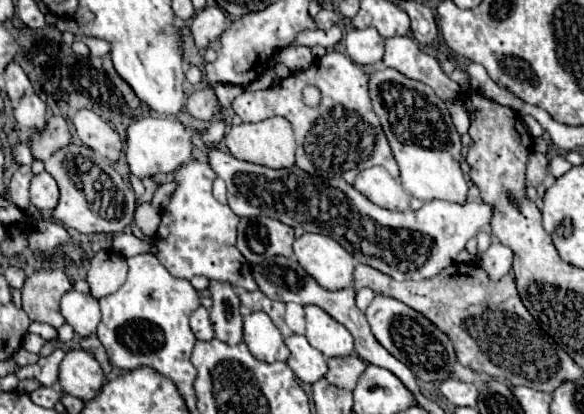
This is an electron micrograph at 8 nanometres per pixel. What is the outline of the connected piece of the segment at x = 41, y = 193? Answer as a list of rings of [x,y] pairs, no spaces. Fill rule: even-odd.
[[[41,172],[37,176],[33,176],[31,180],[31,202],[35,208],[49,212],[57,206],[59,202],[59,188],[57,182],[53,180],[51,174]]]

